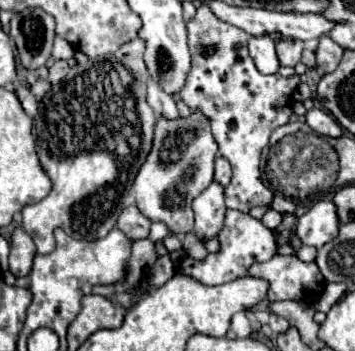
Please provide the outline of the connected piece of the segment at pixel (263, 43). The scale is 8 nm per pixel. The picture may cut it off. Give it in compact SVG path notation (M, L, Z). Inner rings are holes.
M269 35L249 39L249 55L253 57L261 73L277 73L279 59L275 53L275 41Z

